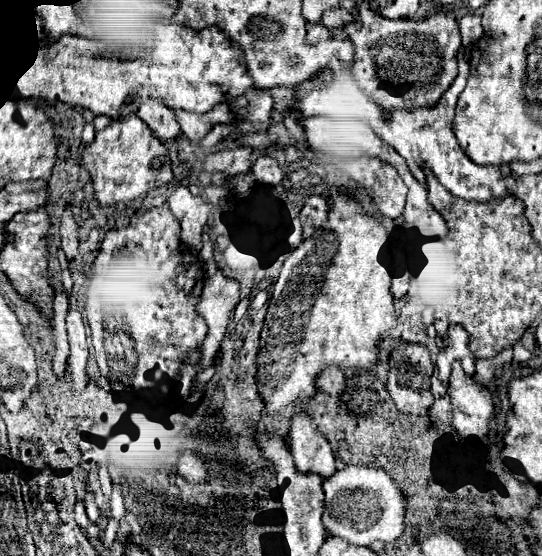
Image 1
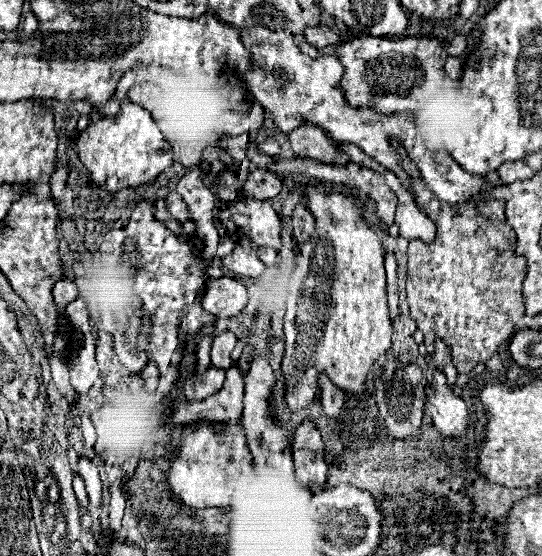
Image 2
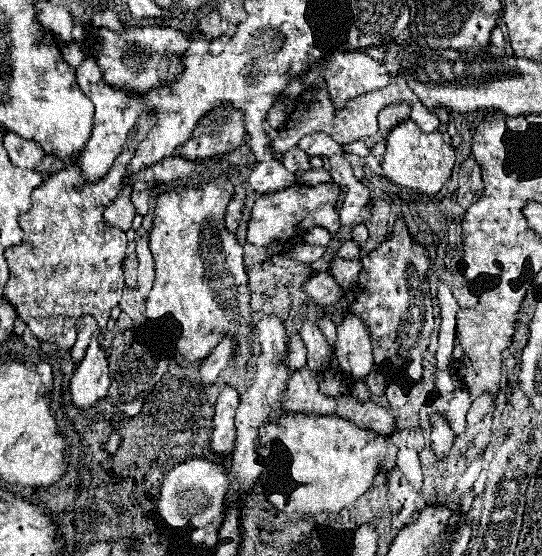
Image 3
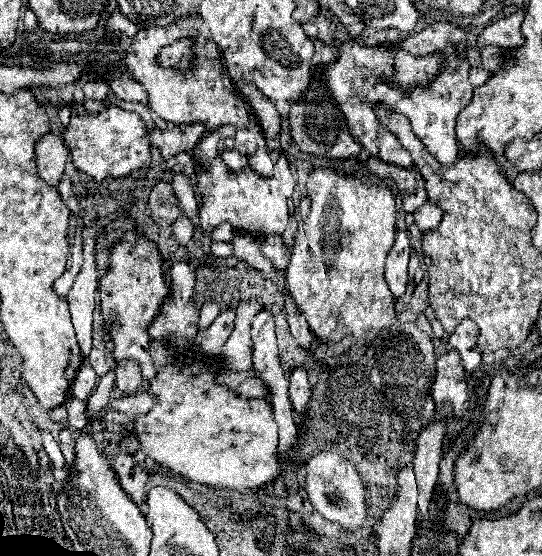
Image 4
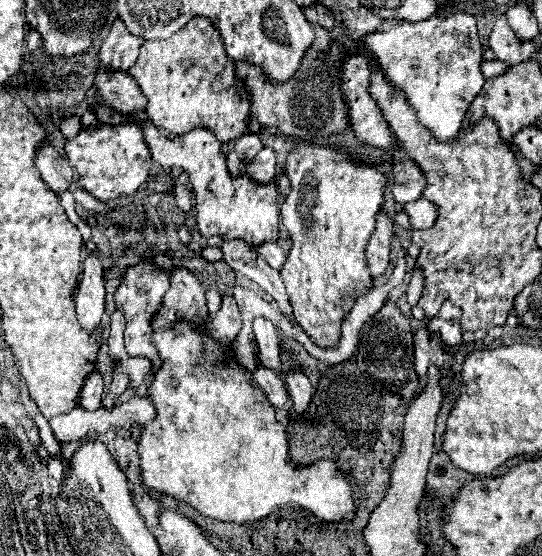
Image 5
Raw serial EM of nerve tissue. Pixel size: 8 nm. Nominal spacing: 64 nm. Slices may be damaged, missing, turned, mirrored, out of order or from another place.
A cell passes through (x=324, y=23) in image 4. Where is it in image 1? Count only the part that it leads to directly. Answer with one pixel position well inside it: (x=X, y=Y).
(x=334, y=18)

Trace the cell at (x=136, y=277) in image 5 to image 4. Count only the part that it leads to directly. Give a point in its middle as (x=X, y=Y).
(x=132, y=293)

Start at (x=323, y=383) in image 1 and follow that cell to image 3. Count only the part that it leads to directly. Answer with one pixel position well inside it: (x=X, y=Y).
(x=210, y=369)

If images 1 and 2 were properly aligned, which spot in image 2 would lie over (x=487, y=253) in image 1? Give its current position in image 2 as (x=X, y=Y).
(x=471, y=269)

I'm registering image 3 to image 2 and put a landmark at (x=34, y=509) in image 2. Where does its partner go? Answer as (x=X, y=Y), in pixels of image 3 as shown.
(x=517, y=520)

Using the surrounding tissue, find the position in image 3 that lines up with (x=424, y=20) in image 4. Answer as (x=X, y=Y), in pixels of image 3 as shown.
(x=119, y=7)

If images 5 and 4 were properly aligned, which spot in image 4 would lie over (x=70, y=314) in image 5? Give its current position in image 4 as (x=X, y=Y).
(x=61, y=304)

